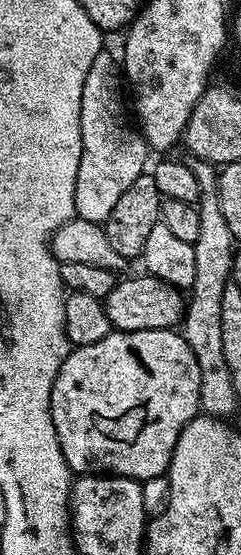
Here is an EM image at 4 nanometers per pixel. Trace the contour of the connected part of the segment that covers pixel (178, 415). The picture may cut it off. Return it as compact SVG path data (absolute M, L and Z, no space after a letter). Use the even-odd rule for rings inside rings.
M157 328L156 330L136 330L135 332L119 332L112 330L100 342L92 342L92 346L77 346L60 366L56 374L56 382L52 386L50 413L52 426L56 426L56 438L60 442L60 450L66 459L71 473L74 474L109 474L112 476L127 476L139 482L165 477L166 469L170 466L172 450L176 450L176 442L188 426L188 422L199 415L200 409L200 366L196 366L196 354L184 342L181 331L173 328Z

